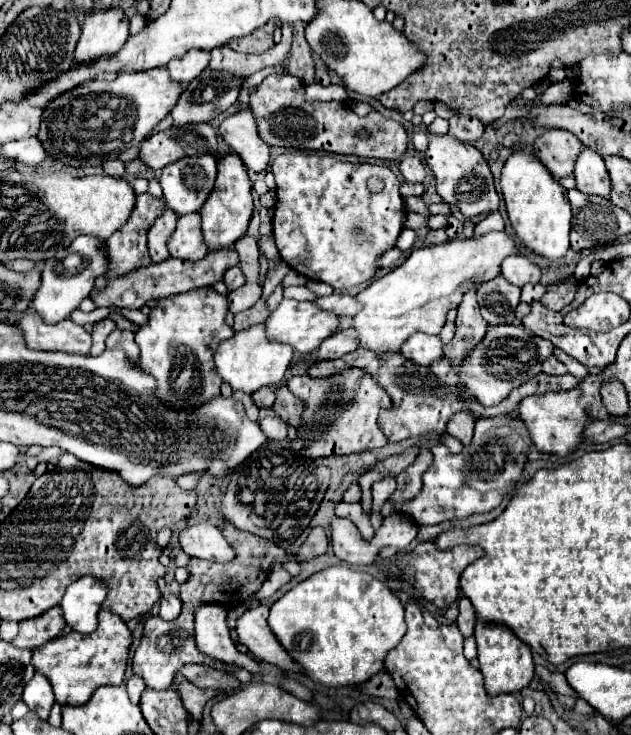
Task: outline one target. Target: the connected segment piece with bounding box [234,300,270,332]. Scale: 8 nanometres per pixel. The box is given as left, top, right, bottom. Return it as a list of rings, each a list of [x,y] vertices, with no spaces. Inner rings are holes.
[[[258,300],[254,304],[254,308],[248,308],[248,310],[240,312],[240,314],[236,314],[236,318],[234,318],[234,330],[242,332],[242,330],[248,330],[250,326],[262,324],[268,318],[268,314],[270,314],[270,310],[266,308],[266,302]]]

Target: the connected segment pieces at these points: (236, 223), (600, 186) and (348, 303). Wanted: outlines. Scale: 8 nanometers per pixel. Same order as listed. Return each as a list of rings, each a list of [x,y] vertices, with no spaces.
[[[228,154],[218,162],[218,178],[212,196],[206,200],[204,208],[200,210],[202,214],[202,234],[204,242],[210,252],[218,252],[224,248],[230,248],[240,240],[246,230],[248,222],[252,218],[252,182],[248,180],[246,166],[236,154]]]
[[[582,148],[576,160],[574,178],[576,178],[576,188],[584,194],[598,194],[608,198],[612,190],[602,156],[590,148]]]
[[[334,292],[330,296],[318,296],[314,302],[322,310],[332,312],[336,316],[354,316],[360,310],[360,304],[354,300],[354,296],[344,294],[344,292]]]

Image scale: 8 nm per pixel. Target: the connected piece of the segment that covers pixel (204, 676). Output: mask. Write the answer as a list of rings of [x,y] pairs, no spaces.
[[[186,664],[180,668],[180,672],[198,688],[218,688],[218,690],[236,690],[238,680],[230,674],[224,674],[212,666],[200,666],[200,664]]]

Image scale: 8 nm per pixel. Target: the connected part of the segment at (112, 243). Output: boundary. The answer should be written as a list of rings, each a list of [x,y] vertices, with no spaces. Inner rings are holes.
[[[140,194],[138,198],[136,198],[136,206],[134,206],[134,210],[132,210],[132,214],[130,214],[130,218],[126,220],[126,224],[120,228],[120,230],[116,230],[108,240],[106,240],[106,258],[108,258],[108,272],[106,272],[106,278],[108,280],[116,280],[116,278],[120,278],[120,276],[126,276],[126,272],[134,272],[134,270],[138,270],[140,266],[146,266],[146,264],[152,264],[152,260],[150,260],[150,256],[148,256],[148,248],[146,248],[146,234],[148,234],[148,230],[150,230],[150,226],[154,224],[154,220],[162,214],[162,210],[164,210],[166,206],[164,206],[164,202],[162,200],[158,200],[158,198],[154,198],[152,194]]]

